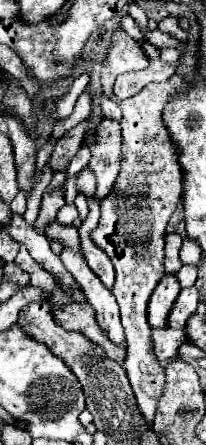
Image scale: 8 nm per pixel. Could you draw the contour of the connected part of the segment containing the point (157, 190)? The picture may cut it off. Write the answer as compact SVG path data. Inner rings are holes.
M118 26L112 34L112 44L102 64L102 88L104 94L108 98L114 98L122 110L122 122L120 122L122 162L112 192L102 200L100 222L98 228L90 232L90 238L108 254L108 258L116 268L116 284L112 288L112 294L118 300L122 326L128 342L124 370L134 390L138 408L144 420L148 422L148 426L152 428L152 420L156 416L156 404L160 400L160 392L164 392L166 374L154 356L152 328L148 324L146 308L156 284L164 276L166 226L182 198L182 186L184 186L184 170L180 168L180 160L178 160L180 148L172 142L162 114L170 96L178 92L188 92L190 84L186 82L184 76L174 74L166 82L152 82L144 86L132 98L118 100L112 92L116 76L130 70L142 70L142 68L146 68L146 54L142 46Z

